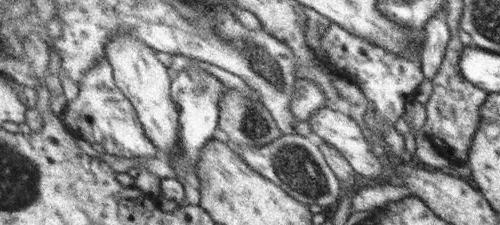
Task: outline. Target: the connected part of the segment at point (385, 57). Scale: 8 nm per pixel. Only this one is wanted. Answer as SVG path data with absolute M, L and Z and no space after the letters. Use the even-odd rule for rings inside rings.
M332 22L324 35L323 52L327 53L328 65L342 69L354 77L354 81L362 89L375 109L377 127L384 135L391 157L408 157L404 147L404 137L393 128L392 124L400 119L406 107L417 95L418 86L425 82L422 55L418 50L409 54L397 54L382 46L372 44L367 39L358 37L342 25ZM384 123L392 123L385 126Z

